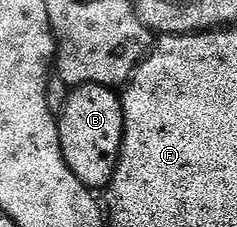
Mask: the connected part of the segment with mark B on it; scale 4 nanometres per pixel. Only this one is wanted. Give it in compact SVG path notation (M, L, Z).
M99 85L72 88L57 120L65 163L88 189L102 190L115 173L123 142L123 102L120 94L114 88Z

